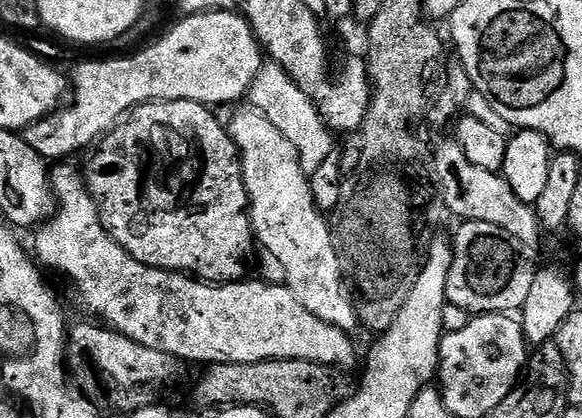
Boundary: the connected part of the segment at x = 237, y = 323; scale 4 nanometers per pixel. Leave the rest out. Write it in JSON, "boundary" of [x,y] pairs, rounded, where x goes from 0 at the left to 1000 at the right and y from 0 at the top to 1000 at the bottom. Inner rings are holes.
{"boundary":[[[122,392],[86,400],[91,510],[58,553],[57,608],[69,639],[82,636],[122,672],[137,727],[153,749],[165,751],[156,756],[175,778],[222,804],[222,813],[235,813],[235,823],[249,823],[249,833],[270,833],[270,842],[284,842],[314,871],[442,871],[469,861],[524,861],[538,871],[579,876],[591,890],[601,888],[601,876],[610,866],[610,818],[603,811],[608,806],[598,792],[538,756],[538,746],[531,746],[531,737],[510,718],[493,682],[473,682],[454,670],[364,679],[333,660],[297,646],[271,646],[229,622],[229,612],[222,612],[222,603],[215,603],[215,593],[208,593],[208,584],[201,584],[201,574],[194,574],[179,545],[141,414],[115,395]]]}

